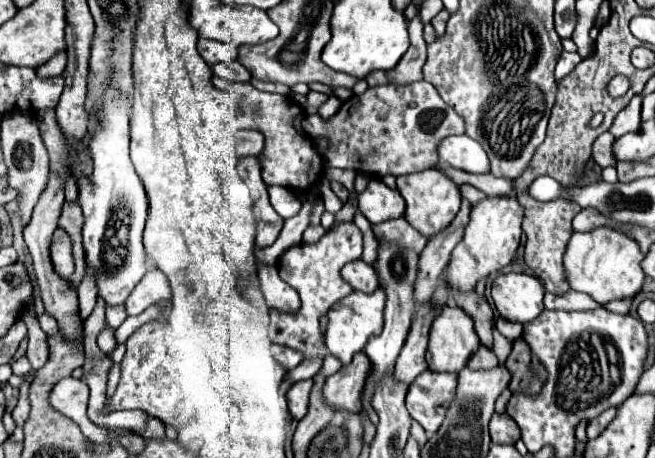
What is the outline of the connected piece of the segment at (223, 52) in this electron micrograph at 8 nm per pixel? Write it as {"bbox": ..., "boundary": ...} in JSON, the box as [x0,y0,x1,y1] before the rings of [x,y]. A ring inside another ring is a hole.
{"bbox":[198,39,238,63],"boundary":[[[198,39],[198,53],[200,57],[208,63],[228,63],[234,61],[238,57],[238,49],[230,43],[218,43],[218,41],[210,41],[210,39]]]}

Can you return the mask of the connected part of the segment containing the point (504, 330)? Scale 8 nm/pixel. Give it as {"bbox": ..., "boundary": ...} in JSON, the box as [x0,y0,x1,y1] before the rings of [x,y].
{"bbox":[496,317,522,341],"boundary":[[[502,317],[496,319],[496,327],[498,327],[498,331],[500,331],[506,339],[510,339],[510,341],[516,341],[516,339],[522,335],[522,325],[520,325],[520,323],[510,323],[510,321],[502,319]]]}

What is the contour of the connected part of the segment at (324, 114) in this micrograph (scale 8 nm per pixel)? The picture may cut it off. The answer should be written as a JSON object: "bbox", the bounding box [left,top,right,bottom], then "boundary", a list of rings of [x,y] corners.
{"bbox":[318,97,340,119],"boundary":[[[330,97],[330,99],[320,107],[318,114],[320,114],[322,119],[328,119],[330,115],[334,115],[334,113],[338,111],[338,107],[340,107],[340,99],[338,99],[338,97]]]}

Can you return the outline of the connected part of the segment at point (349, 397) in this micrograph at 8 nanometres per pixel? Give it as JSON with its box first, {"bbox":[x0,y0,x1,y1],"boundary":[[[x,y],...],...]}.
{"bbox":[324,353,370,413],"boundary":[[[356,353],[350,365],[344,365],[338,373],[326,379],[324,399],[334,409],[358,413],[362,409],[362,389],[366,385],[368,375],[370,361],[366,361],[366,353]]]}

